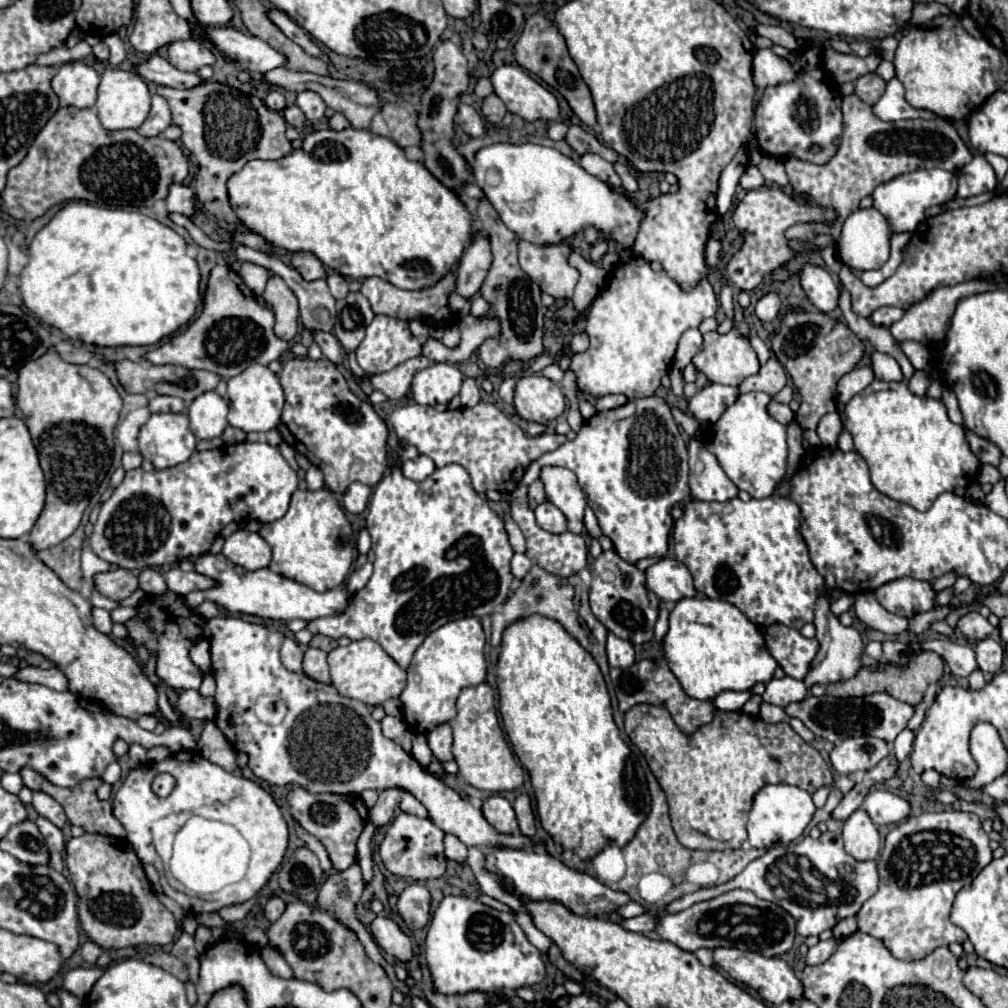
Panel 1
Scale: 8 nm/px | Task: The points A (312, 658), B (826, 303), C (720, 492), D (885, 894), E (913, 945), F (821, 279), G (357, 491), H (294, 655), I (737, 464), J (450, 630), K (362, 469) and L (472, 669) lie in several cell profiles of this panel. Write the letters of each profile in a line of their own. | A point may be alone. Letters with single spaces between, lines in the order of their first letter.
A
B F
C
D E
G
H
I
J L
K

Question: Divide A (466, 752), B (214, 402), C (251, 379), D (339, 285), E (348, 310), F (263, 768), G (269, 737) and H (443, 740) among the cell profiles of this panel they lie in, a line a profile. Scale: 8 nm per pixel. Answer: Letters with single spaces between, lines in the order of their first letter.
A
B
C
D
E
F G
H

